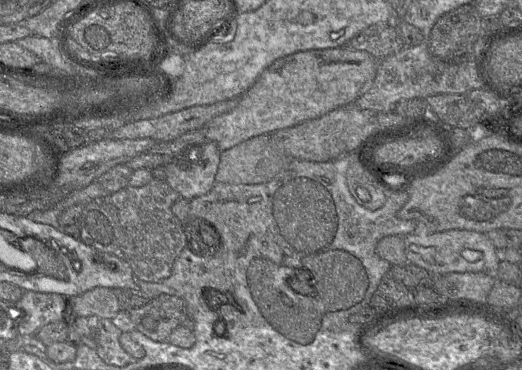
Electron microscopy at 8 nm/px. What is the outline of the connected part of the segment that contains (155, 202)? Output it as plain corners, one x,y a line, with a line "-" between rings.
162,168
152,171
154,179
145,186
128,185
108,196
73,204
63,209
59,215
60,231
92,246
102,254
124,260
144,282
157,282
168,278
179,253
188,245
186,227
173,211
173,204
180,195
164,180

